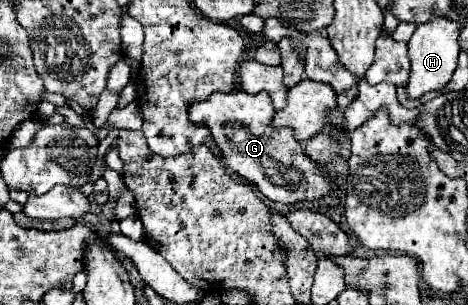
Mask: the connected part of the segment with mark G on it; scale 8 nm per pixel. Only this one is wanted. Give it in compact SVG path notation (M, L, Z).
M234 90L228 94L212 94L206 100L190 102L188 108L188 118L192 124L210 128L214 144L222 152L224 166L250 184L256 184L258 192L266 198L296 204L330 194L330 182L318 164L304 154L290 128L272 128L272 116L274 106L266 92L248 94Z

